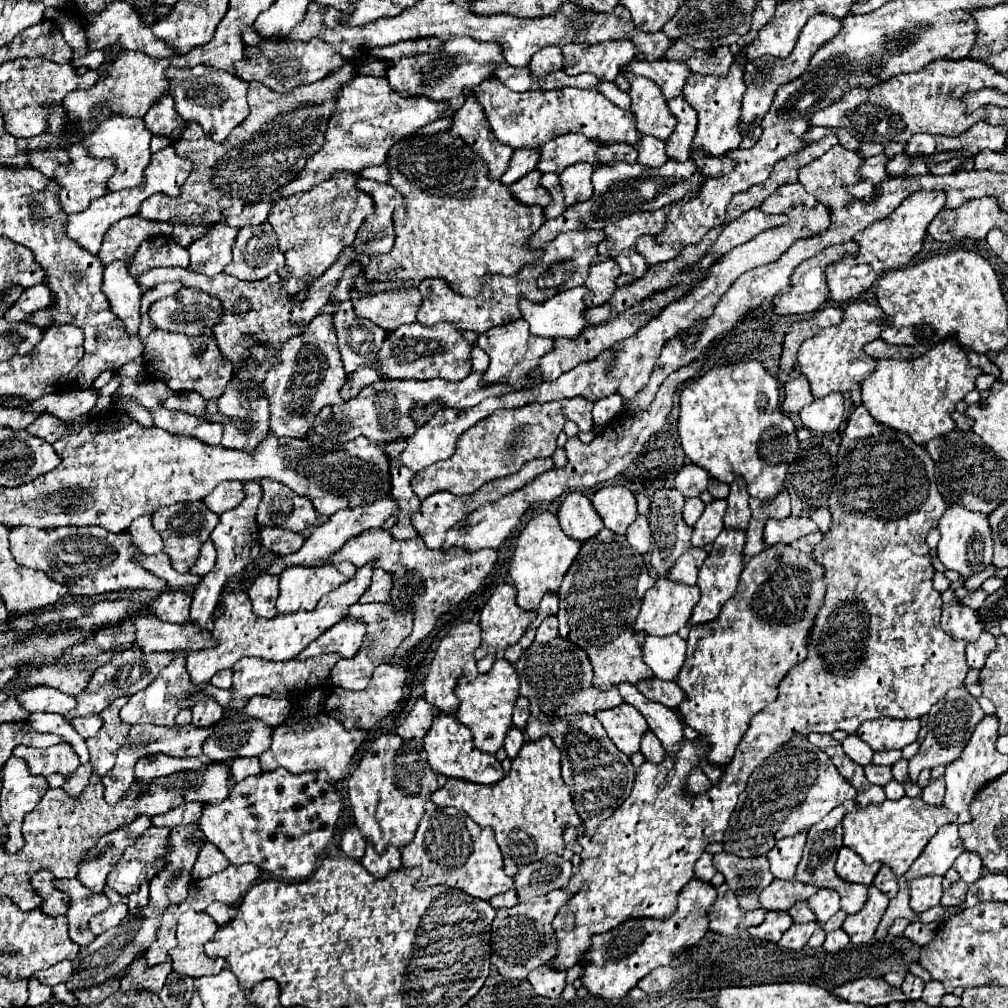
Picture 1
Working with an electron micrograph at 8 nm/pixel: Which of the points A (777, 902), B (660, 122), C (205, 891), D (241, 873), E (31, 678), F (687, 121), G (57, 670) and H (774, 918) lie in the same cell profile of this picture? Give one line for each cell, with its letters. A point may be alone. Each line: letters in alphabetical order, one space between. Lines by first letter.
A
B
C D
E G
F
H

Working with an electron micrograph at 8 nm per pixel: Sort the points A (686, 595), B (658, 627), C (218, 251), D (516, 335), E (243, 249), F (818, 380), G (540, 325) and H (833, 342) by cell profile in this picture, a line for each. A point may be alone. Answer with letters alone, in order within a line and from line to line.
A B
C
D
E
F H
G

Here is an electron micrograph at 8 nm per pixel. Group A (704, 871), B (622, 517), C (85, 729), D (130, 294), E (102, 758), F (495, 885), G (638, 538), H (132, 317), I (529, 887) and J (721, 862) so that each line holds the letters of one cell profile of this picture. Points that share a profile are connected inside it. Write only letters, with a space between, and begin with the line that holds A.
A
B
C
D H
E
F
G
I
J

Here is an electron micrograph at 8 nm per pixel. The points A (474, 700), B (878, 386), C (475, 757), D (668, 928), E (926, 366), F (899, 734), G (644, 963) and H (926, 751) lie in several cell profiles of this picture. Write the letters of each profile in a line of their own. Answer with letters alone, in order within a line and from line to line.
A
B E
C
D G
F
H

